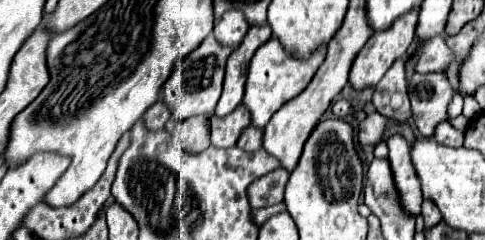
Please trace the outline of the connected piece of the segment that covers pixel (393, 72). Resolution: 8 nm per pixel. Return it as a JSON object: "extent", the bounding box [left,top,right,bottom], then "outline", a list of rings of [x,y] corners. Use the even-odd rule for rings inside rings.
{"extent":[372,58,410,124],"outline":[[[398,58],[384,78],[376,84],[372,104],[378,114],[396,124],[410,120],[410,100],[406,92],[406,60]]]}

